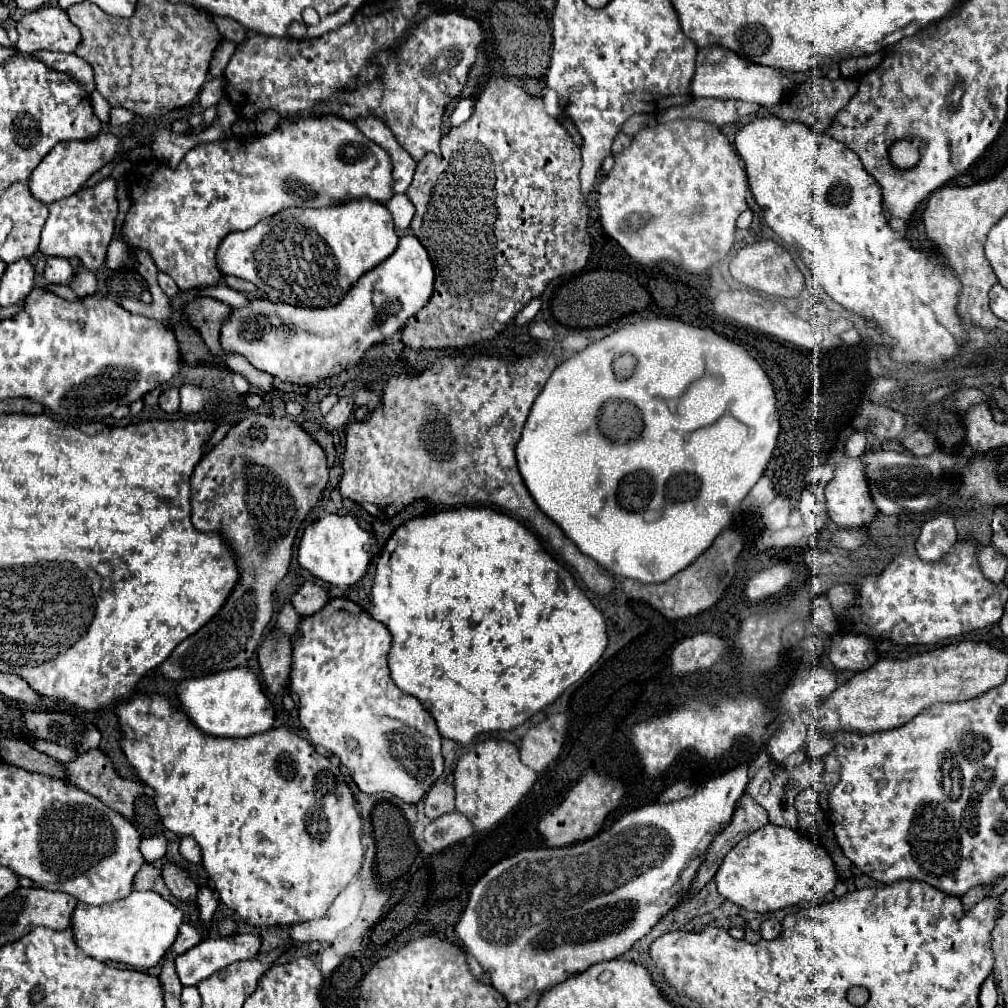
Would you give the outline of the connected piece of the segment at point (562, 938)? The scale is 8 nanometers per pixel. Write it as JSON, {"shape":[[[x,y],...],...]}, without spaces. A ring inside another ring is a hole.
{"shape":[[[738,766],[704,782],[688,798],[630,810],[608,830],[602,830],[582,844],[520,850],[518,854],[496,862],[474,884],[464,916],[456,926],[456,934],[464,942],[466,952],[474,954],[490,976],[490,984],[508,1002],[520,1002],[534,992],[548,990],[570,976],[584,972],[592,964],[622,956],[690,892],[692,880],[706,860],[710,844],[730,824],[746,784],[746,766]]]}

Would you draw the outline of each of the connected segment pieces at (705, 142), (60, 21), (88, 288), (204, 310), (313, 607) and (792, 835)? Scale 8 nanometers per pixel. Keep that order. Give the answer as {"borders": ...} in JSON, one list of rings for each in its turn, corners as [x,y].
{"borders":[[[[686,118],[686,120],[674,120],[674,122],[666,122],[666,124],[658,124],[658,126],[648,126],[644,130],[640,130],[634,138],[632,144],[628,148],[624,148],[620,154],[614,156],[616,164],[614,168],[608,172],[608,176],[604,178],[604,182],[600,184],[598,192],[600,192],[600,222],[602,228],[608,236],[612,236],[624,250],[626,254],[640,262],[640,264],[654,264],[654,262],[674,262],[676,266],[680,266],[686,272],[692,274],[702,274],[706,270],[710,270],[714,264],[718,264],[720,260],[724,260],[736,240],[736,220],[738,216],[748,208],[746,202],[746,190],[748,190],[748,176],[746,170],[742,168],[740,156],[736,154],[736,150],[732,148],[730,140],[720,132],[720,128],[712,122],[704,122],[704,120],[696,120],[696,118]]],[[[44,6],[24,14],[16,26],[20,38],[16,48],[22,54],[36,50],[74,52],[80,42],[80,30],[70,22],[62,8]]],[[[80,270],[74,280],[70,282],[70,288],[78,294],[78,296],[90,296],[96,294],[96,276],[90,270]]],[[[198,298],[196,302],[190,302],[184,312],[192,316],[196,328],[200,330],[202,338],[209,351],[216,356],[221,366],[228,366],[224,360],[222,349],[219,343],[218,332],[224,326],[224,322],[230,320],[232,308],[216,298]]],[[[304,582],[292,596],[292,604],[300,616],[318,612],[328,602],[328,590],[316,582]]],[[[768,822],[760,830],[748,834],[722,860],[716,876],[720,896],[750,910],[774,912],[788,906],[812,904],[830,894],[838,884],[836,864],[824,846],[818,846],[798,830]]]]}

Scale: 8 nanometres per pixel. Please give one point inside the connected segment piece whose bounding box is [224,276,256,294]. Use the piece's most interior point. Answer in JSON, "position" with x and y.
{"position":[238,284]}

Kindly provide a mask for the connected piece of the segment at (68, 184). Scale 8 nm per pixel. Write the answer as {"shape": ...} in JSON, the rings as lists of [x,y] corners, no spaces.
{"shape":[[[100,132],[98,136],[88,138],[88,140],[70,140],[70,142],[56,144],[44,156],[44,160],[38,164],[38,168],[32,172],[32,176],[28,180],[32,194],[44,204],[52,204],[56,200],[72,196],[86,184],[86,180],[96,170],[100,170],[104,164],[108,164],[116,156],[118,144],[120,144],[120,140],[110,132]]]}

